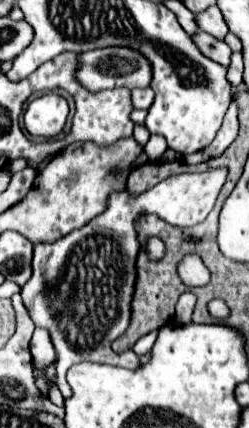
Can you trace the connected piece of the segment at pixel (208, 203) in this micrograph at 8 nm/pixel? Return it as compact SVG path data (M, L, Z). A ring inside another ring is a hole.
M216 168L202 174L170 176L142 194L132 194L124 186L122 190L112 192L102 216L96 216L86 226L70 232L54 244L34 246L38 272L34 272L32 260L32 278L22 286L20 294L32 322L50 332L56 350L56 384L64 398L72 394L66 382L66 372L78 362L88 360L128 370L142 366L134 352L114 354L110 348L110 344L126 332L132 318L136 260L140 252L136 220L144 214L156 214L172 226L200 224L214 206L226 174L226 168ZM70 254L78 254L78 270L76 262L72 268L68 258L62 258Z

